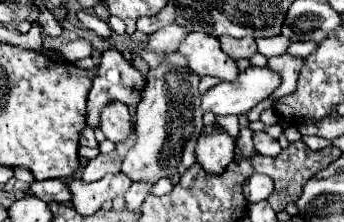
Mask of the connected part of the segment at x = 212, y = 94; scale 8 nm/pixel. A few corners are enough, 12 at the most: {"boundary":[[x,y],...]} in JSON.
{"boundary":[[249,66],[203,94],[203,112],[245,114],[281,84]]}

